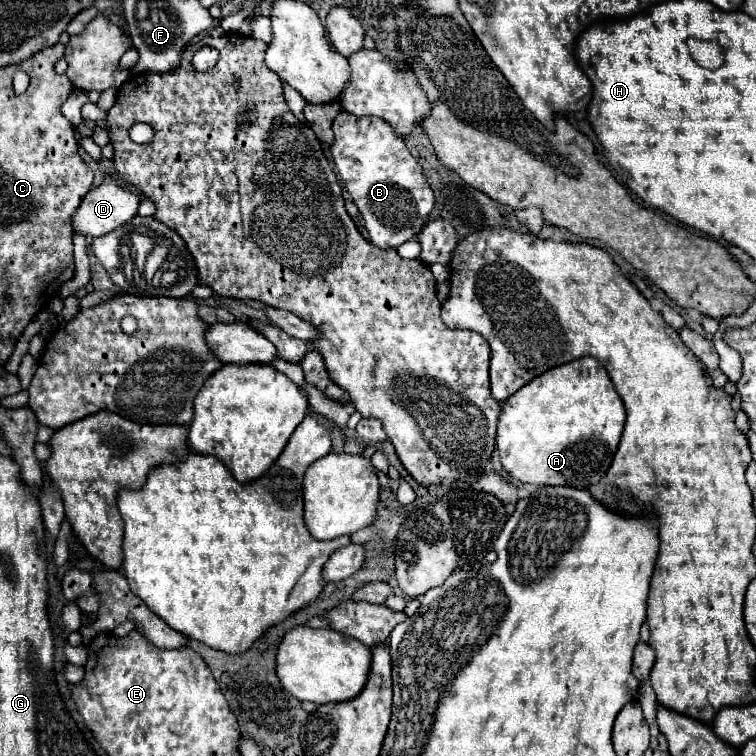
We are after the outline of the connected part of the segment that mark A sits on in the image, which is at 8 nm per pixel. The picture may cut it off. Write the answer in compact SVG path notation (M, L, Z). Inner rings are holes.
M579 358L551 368L503 402L497 450L511 478L537 486L589 488L597 484L617 452L625 426L625 406L595 358Z

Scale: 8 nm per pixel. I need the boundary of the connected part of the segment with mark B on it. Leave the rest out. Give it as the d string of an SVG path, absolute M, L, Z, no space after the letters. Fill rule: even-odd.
M341 112L333 122L335 144L331 154L345 182L347 192L357 204L371 242L377 248L397 248L407 240L413 240L427 224L427 216L435 204L431 186L427 184L423 170L411 156L403 140L397 140L395 130L379 118L357 118L349 112Z

